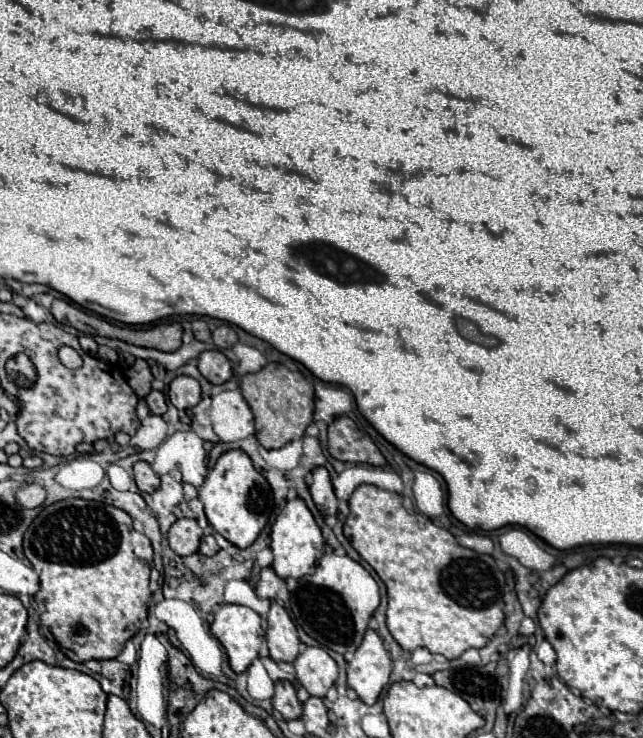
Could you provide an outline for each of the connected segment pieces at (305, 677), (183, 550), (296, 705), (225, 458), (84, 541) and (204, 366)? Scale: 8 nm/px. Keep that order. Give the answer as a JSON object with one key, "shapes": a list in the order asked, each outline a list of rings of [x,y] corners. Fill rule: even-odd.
{"shapes":[[[[306,647],[294,661],[296,677],[312,697],[324,697],[338,679],[336,661],[320,647]]],[[[178,519],[168,533],[168,541],[170,541],[170,549],[178,555],[190,555],[198,551],[202,539],[202,529],[198,525],[196,519]]],[[[278,681],[276,683],[276,693],[272,697],[272,705],[286,721],[300,719],[302,715],[302,703],[296,699],[296,689],[292,687],[290,681]]],[[[232,449],[220,455],[218,463],[202,483],[198,499],[204,503],[204,513],[208,517],[208,523],[224,539],[228,539],[240,549],[250,547],[260,533],[258,515],[252,513],[248,507],[274,507],[274,497],[268,481],[254,469],[250,457],[246,457],[246,453],[242,453],[240,449]]],[[[64,499],[64,501],[52,503],[52,505],[48,505],[48,507],[44,507],[40,511],[40,515],[32,521],[28,531],[24,533],[24,555],[32,563],[34,571],[40,577],[40,591],[34,595],[34,601],[36,601],[36,611],[38,611],[38,617],[40,617],[40,627],[44,629],[44,633],[50,633],[52,641],[60,649],[72,651],[74,655],[66,655],[66,657],[70,657],[76,663],[84,663],[88,659],[100,659],[100,661],[102,659],[116,659],[118,653],[124,649],[126,641],[134,633],[140,631],[142,619],[148,615],[148,605],[150,605],[150,599],[152,599],[152,591],[148,587],[150,569],[152,569],[152,545],[150,545],[150,539],[144,533],[140,533],[140,531],[136,531],[132,527],[132,517],[126,511],[118,509],[118,507],[112,507],[112,505],[106,505],[106,503],[98,503],[98,501]]],[[[218,349],[202,351],[198,357],[198,369],[210,383],[216,383],[216,385],[226,383],[234,375],[228,357]]]]}

